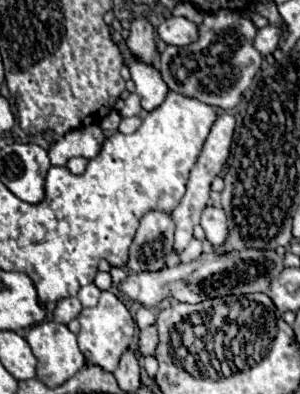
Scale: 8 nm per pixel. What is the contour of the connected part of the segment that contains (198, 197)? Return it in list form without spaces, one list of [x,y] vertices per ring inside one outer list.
[[[220,114],[214,122],[214,126],[210,128],[210,134],[204,142],[204,148],[194,164],[194,168],[190,170],[190,176],[188,176],[188,184],[186,184],[186,194],[184,198],[180,200],[180,204],[174,208],[172,212],[172,220],[176,224],[176,232],[174,232],[174,252],[182,252],[188,242],[192,240],[192,228],[196,224],[200,224],[200,214],[202,214],[202,208],[206,208],[208,204],[208,194],[210,194],[210,182],[214,176],[220,174],[220,170],[224,168],[226,160],[228,160],[228,154],[230,154],[230,146],[232,146],[232,136],[234,136],[234,128],[236,128],[236,120],[232,114]]]

